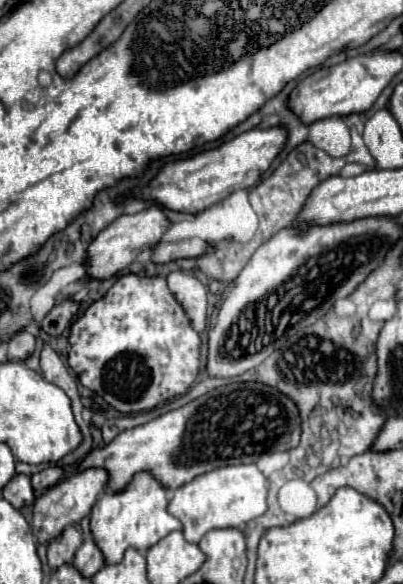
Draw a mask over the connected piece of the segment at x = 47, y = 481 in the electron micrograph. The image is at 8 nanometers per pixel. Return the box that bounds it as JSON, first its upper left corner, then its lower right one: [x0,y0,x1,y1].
[31,468,63,492]

